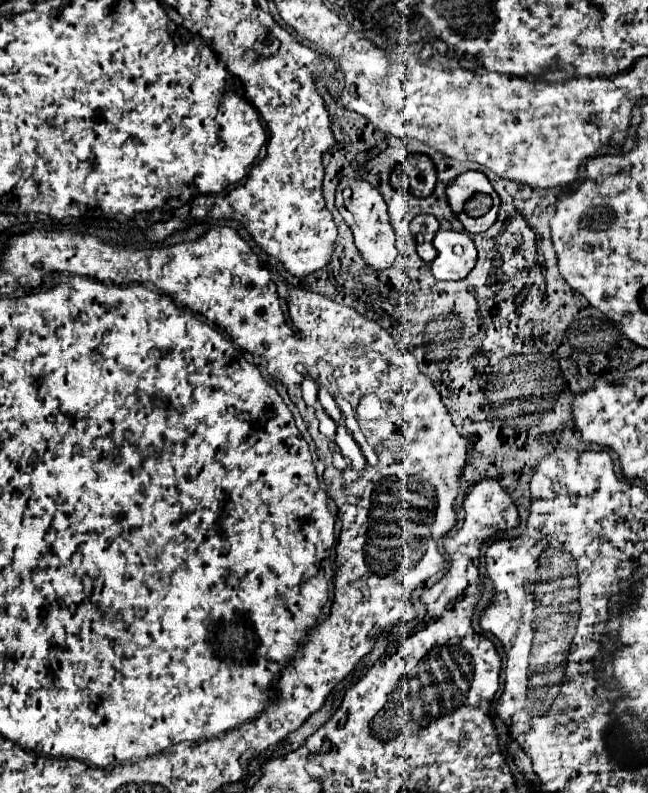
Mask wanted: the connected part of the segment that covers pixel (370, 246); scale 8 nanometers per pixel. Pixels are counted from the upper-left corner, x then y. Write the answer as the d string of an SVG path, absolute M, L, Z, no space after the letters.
M343 177L337 187L337 209L343 215L349 229L353 231L355 245L361 251L363 259L377 271L391 267L397 257L397 247L395 247L393 227L391 227L389 215L387 215L387 205L385 205L381 193L369 181Z

